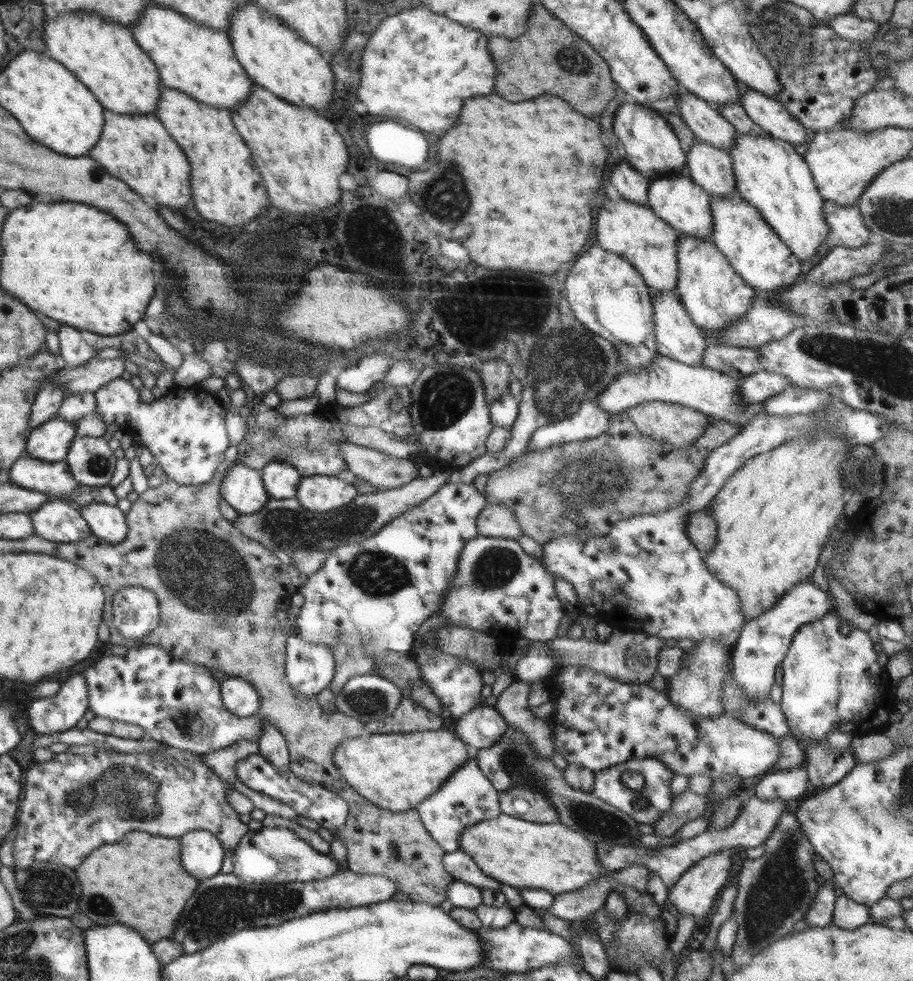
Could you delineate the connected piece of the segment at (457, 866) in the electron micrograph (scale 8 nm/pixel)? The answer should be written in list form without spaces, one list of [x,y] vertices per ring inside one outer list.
[[[462,849],[446,853],[442,864],[456,881],[464,881],[480,888],[500,890],[501,882],[484,874],[474,859]]]

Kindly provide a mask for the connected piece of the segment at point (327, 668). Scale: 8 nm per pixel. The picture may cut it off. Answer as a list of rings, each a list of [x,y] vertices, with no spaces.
[[[289,633],[285,676],[298,695],[312,699],[328,689],[335,668],[335,656],[329,645],[308,642]]]

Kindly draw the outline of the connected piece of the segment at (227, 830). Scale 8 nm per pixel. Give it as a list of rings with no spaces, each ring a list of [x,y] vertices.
[[[164,743],[158,744],[162,746],[162,751],[158,751],[158,753],[132,754],[114,751],[113,749],[101,749],[96,754],[90,754],[90,756],[63,753],[55,754],[52,760],[48,760],[48,762],[33,762],[30,769],[26,771],[25,800],[21,802],[21,814],[18,815],[18,826],[15,829],[16,838],[13,845],[13,858],[16,866],[14,869],[24,870],[41,862],[53,862],[75,869],[88,858],[90,853],[101,848],[102,845],[109,845],[110,843],[120,841],[120,838],[125,836],[126,833],[137,831],[176,838],[192,830],[207,830],[214,834],[216,838],[219,838],[225,850],[233,851],[238,846],[240,839],[250,831],[247,825],[239,820],[239,814],[226,801],[226,792],[228,790],[235,790],[235,788],[225,780],[222,780],[205,765],[205,756],[202,756],[202,754],[176,749],[172,746],[164,745]]]

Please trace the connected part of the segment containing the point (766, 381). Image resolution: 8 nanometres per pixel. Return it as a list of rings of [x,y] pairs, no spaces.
[[[756,370],[740,379],[738,383],[739,399],[743,402],[743,407],[752,403],[762,403],[767,398],[784,392],[791,385],[783,374]]]

